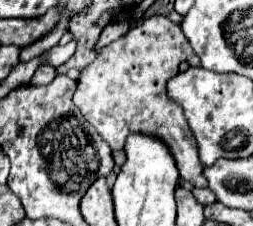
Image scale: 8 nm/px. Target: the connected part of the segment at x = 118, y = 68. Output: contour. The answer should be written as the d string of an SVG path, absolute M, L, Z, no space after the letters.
M149 17L127 35L103 47L101 55L81 71L73 101L113 151L123 149L131 133L155 135L171 149L179 175L193 183L193 187L207 187L207 179L201 175L203 165L199 165L195 137L191 137L183 111L169 101L165 93L165 83L169 77L177 75L181 61L193 67L201 66L179 25L171 23L167 17Z

